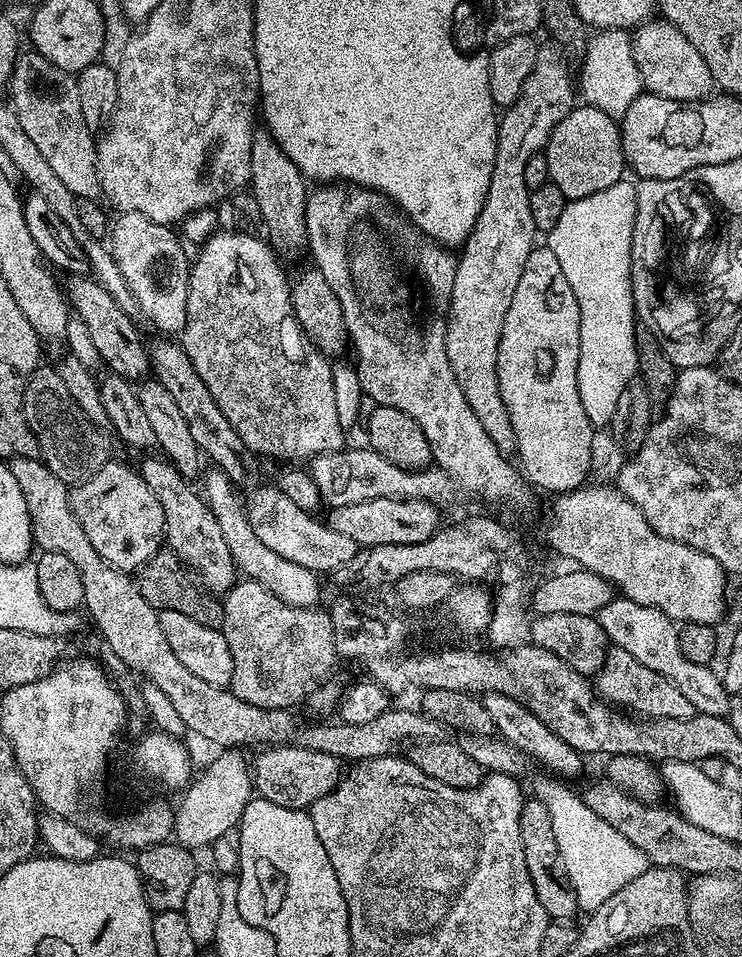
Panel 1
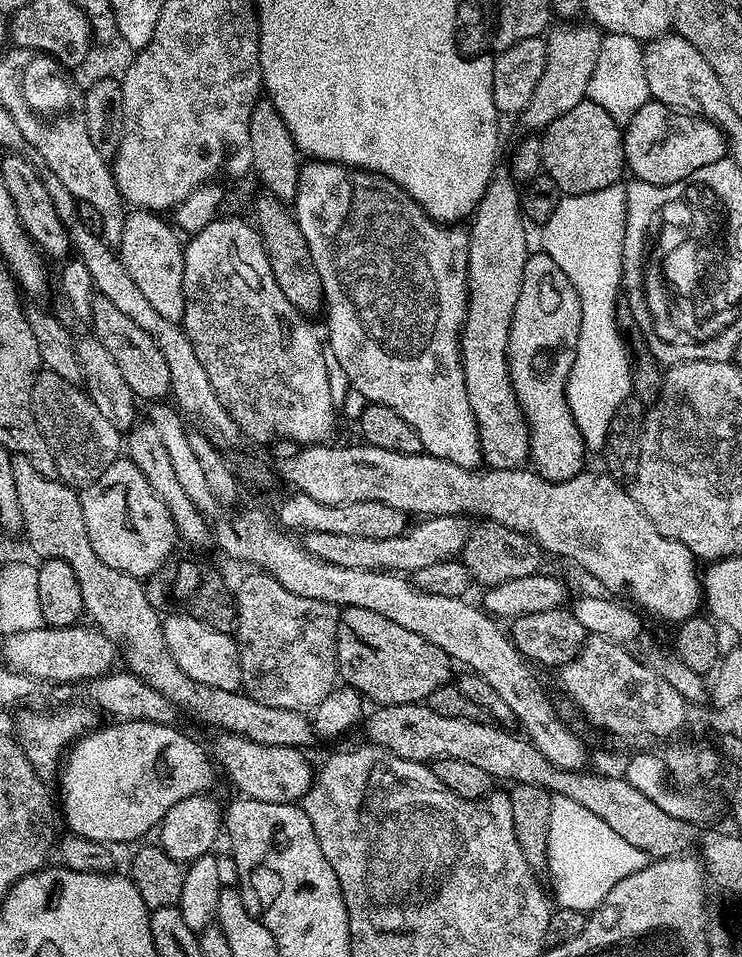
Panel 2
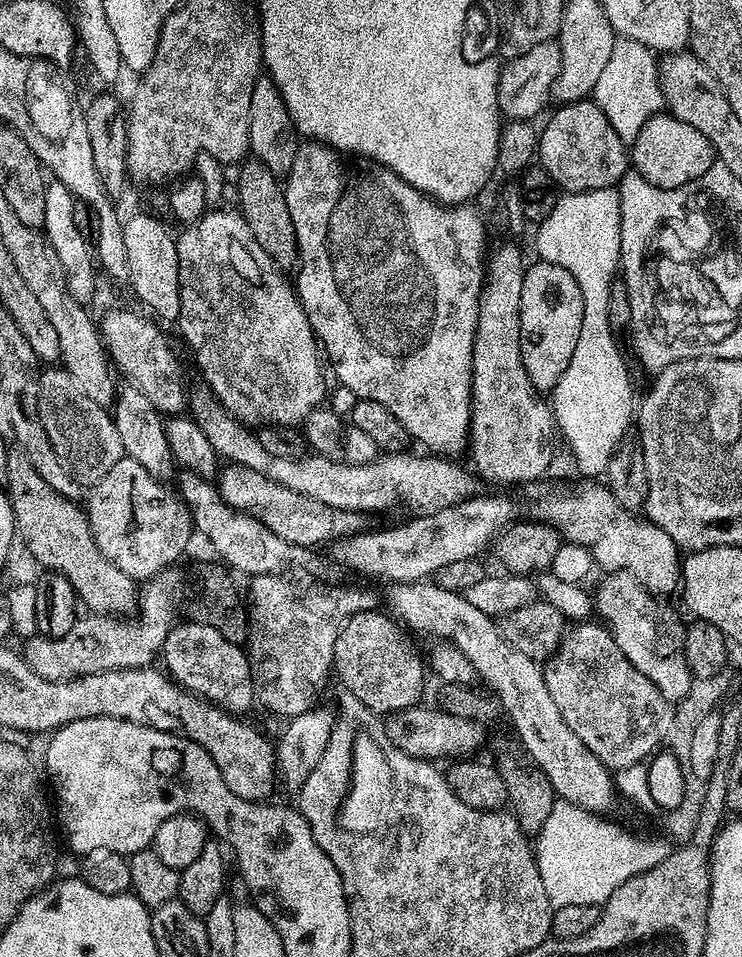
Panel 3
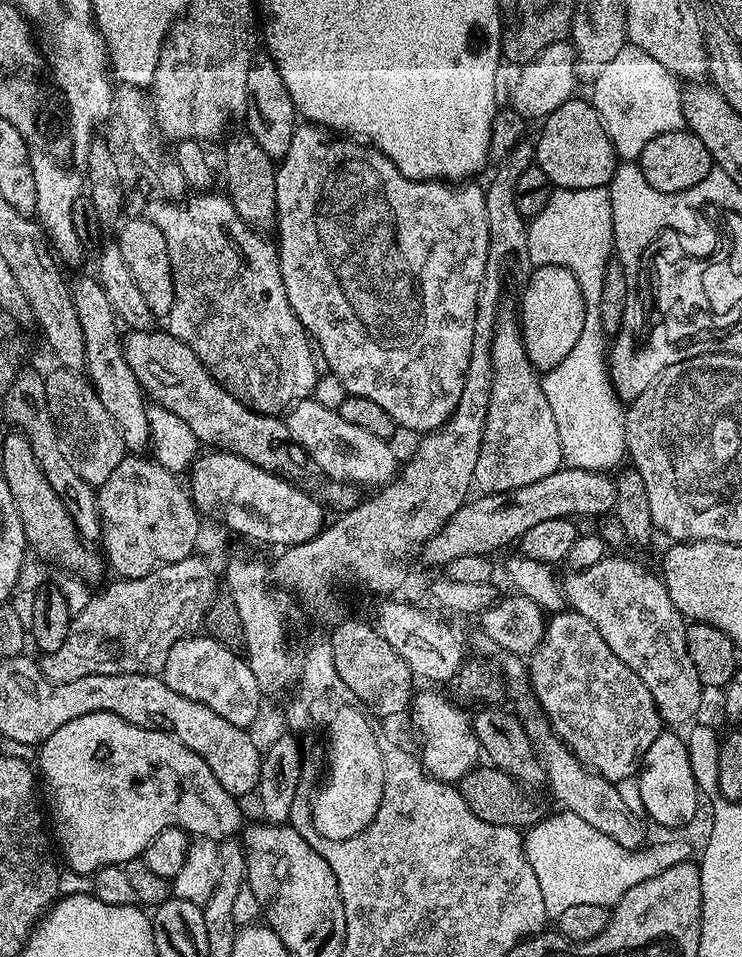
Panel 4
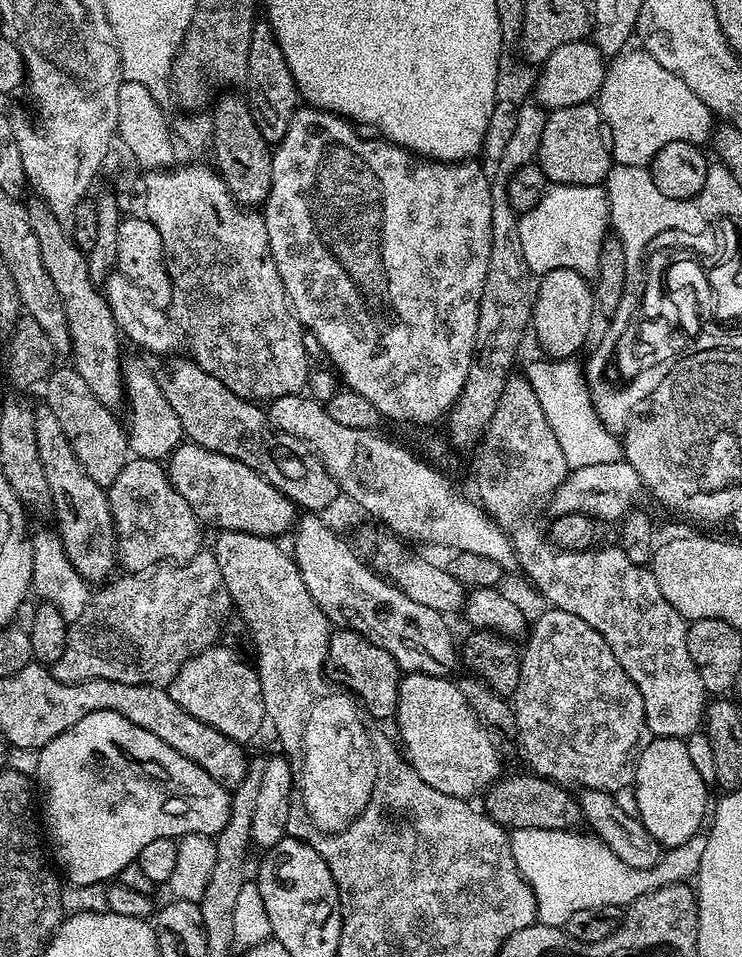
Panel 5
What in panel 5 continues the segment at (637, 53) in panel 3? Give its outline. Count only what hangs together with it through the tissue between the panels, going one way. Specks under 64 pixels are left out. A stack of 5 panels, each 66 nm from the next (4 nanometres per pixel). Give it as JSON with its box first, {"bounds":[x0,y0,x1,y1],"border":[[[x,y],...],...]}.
{"bounds":[598,50,714,166],"border":[[[625,50],[605,67],[598,107],[603,127],[610,133],[613,161],[618,164],[648,166],[670,142],[704,146],[714,136],[714,117],[702,98],[678,74],[670,74],[658,58],[643,50]]]}

